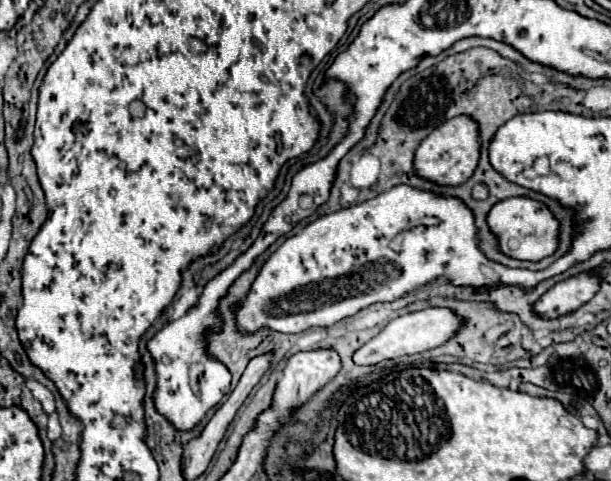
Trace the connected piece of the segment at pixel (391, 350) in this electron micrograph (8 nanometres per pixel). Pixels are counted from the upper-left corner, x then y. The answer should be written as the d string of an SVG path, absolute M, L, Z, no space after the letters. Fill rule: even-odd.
M424 308L418 312L408 312L404 316L394 318L378 336L374 336L370 342L366 342L366 346L362 346L354 354L354 362L362 364L362 366L370 366L380 360L398 358L398 356L406 356L406 354L418 354L424 350L438 348L438 346L446 344L450 338L454 338L464 324L466 324L466 318L458 316L450 308Z

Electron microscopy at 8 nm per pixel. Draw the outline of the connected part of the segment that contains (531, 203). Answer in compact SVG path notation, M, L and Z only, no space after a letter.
M506 198L494 204L494 234L500 240L502 252L518 260L542 260L544 256L554 254L554 250L558 248L558 220L550 214L550 210L544 204L530 198Z

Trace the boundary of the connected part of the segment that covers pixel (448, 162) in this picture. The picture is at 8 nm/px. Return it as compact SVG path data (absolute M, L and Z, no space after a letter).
M466 114L454 116L442 122L440 126L436 126L416 150L414 166L418 166L418 174L422 174L422 178L430 178L432 182L446 184L446 186L458 186L466 182L474 174L480 160L480 130L478 128L480 128L478 122Z

